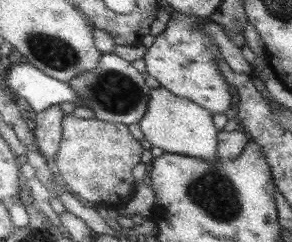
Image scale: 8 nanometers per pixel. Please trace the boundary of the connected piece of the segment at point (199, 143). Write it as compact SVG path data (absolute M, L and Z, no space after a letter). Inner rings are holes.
M163 87L150 88L145 116L138 122L148 147L158 146L163 152L181 156L193 156L205 162L217 160L217 128L212 113L196 101L179 97Z

